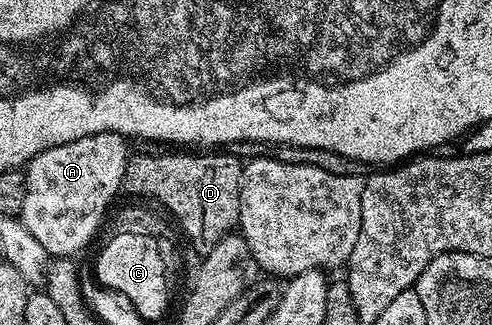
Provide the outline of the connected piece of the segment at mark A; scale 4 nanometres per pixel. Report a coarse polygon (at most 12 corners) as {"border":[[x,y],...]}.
{"border":[[101,132],[25,165],[20,219],[77,257],[124,188],[127,141]]}

